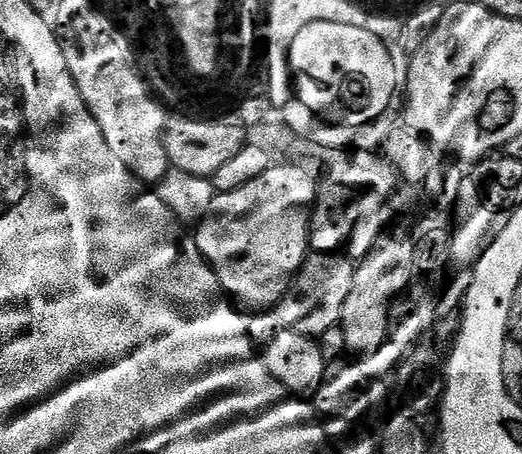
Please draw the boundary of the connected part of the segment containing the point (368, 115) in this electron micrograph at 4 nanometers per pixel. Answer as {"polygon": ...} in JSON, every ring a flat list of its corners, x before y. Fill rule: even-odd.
{"polygon":[[316,21,296,36,289,63,297,99,335,124,364,126,391,111,390,103,400,92,399,65,369,28]]}

